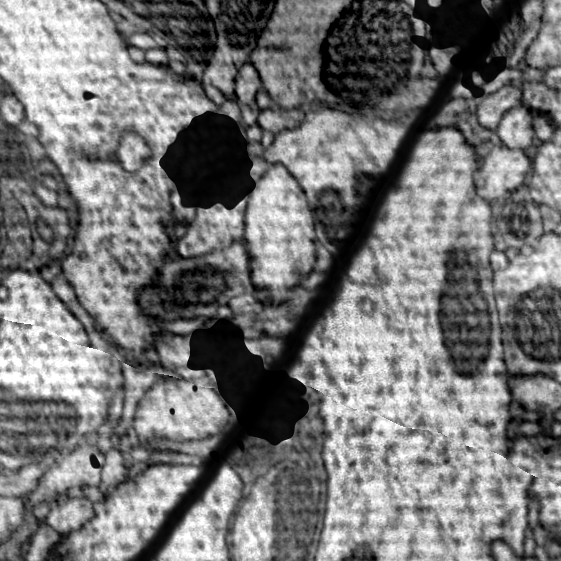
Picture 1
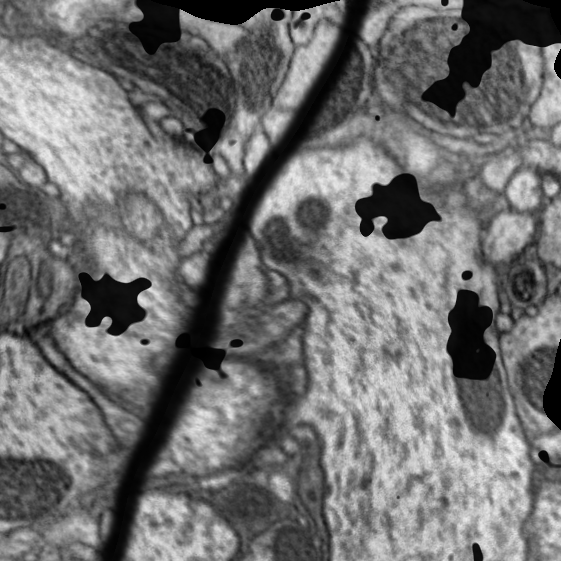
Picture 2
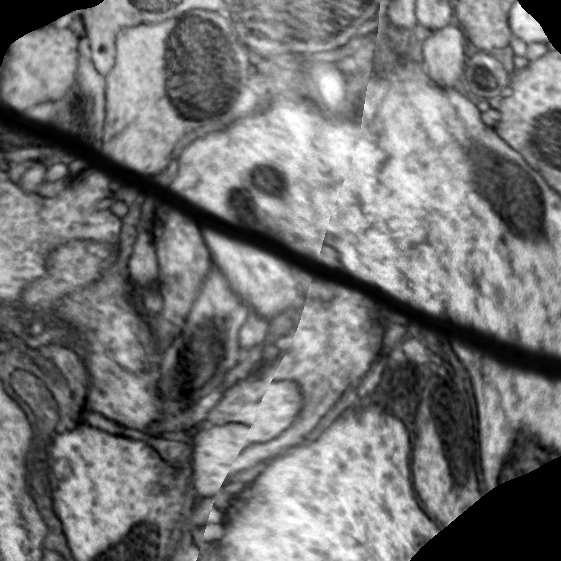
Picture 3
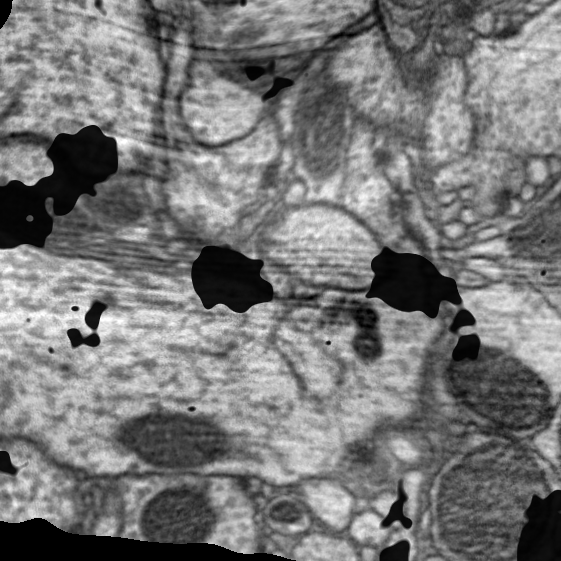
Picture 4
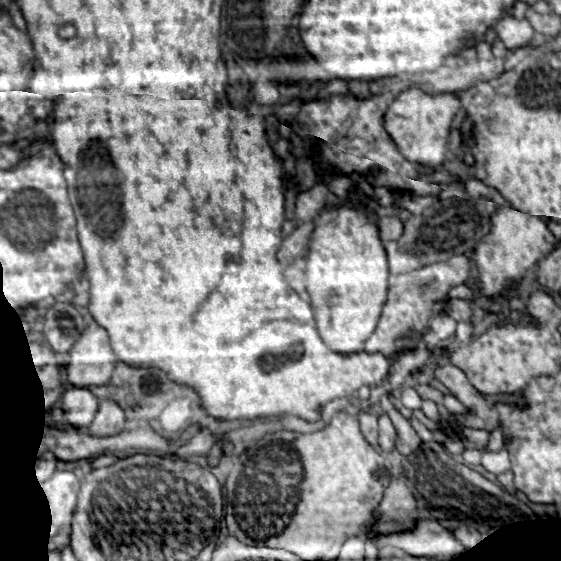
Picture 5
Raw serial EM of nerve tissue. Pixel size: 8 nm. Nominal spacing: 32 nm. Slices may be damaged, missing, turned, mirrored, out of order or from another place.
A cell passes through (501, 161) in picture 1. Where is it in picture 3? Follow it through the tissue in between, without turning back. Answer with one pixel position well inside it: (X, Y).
(444, 52)

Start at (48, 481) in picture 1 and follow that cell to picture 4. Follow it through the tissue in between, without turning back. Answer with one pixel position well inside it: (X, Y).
(159, 3)

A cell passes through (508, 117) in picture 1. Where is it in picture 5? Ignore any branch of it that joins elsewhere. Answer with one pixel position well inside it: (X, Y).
(80, 405)

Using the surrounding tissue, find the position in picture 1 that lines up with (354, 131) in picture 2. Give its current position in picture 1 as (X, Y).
(409, 107)

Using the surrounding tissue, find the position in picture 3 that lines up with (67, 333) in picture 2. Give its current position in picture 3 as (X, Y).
(105, 400)

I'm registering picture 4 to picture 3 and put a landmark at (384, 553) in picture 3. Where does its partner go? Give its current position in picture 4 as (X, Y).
(44, 64)

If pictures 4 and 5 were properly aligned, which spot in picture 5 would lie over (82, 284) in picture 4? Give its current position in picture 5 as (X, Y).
(196, 73)

